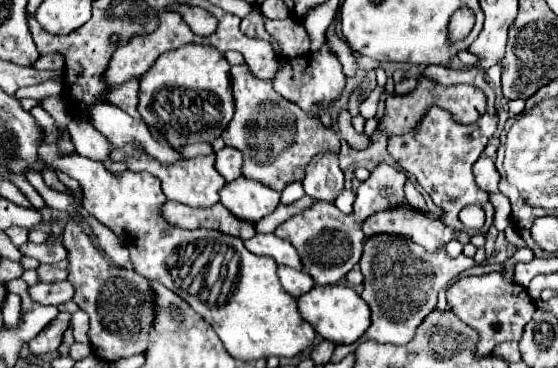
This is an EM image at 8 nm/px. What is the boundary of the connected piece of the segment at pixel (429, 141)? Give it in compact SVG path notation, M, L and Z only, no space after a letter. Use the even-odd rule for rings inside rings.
M428 66L422 72L424 78L430 78L436 84L442 86L456 86L456 84L472 84L476 88L480 88L486 98L488 98L488 108L486 114L470 124L470 126L460 126L456 124L450 114L442 108L432 106L428 110L428 114L422 118L420 126L414 132L402 134L402 136L390 136L388 142L388 152L394 156L394 160L398 160L398 164L416 176L416 180L420 182L420 186L430 194L430 198L434 200L436 206L440 206L444 210L442 222L454 230L462 228L462 222L458 220L458 212L468 206L468 204L478 204L484 208L486 212L486 222L480 230L470 230L472 234L486 234L488 228L492 226L492 216L494 216L494 206L488 198L488 194L478 188L478 184L474 182L474 174L472 174L472 166L474 162L480 158L480 154L484 152L488 140L494 136L496 128L498 128L498 114L494 108L494 92L488 86L488 82L482 76L482 70L470 70L470 72L462 72L462 70L454 70L448 66Z

